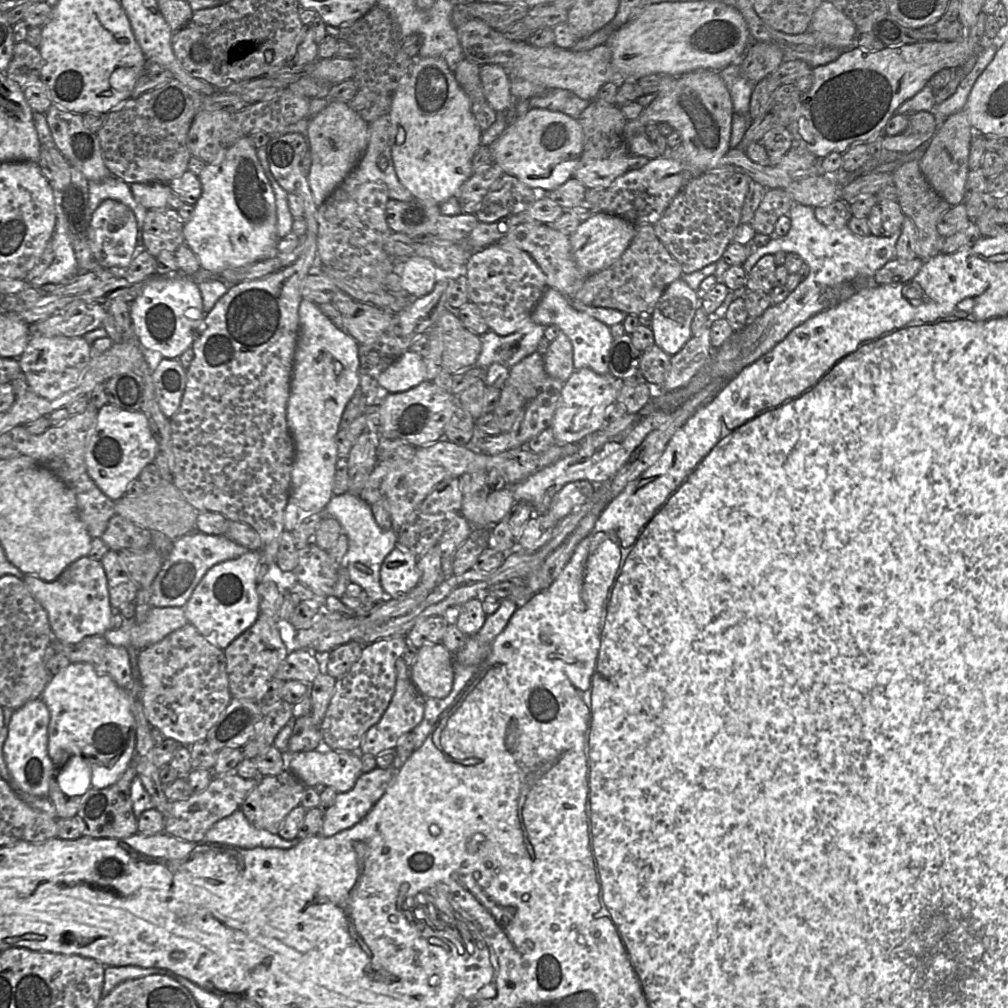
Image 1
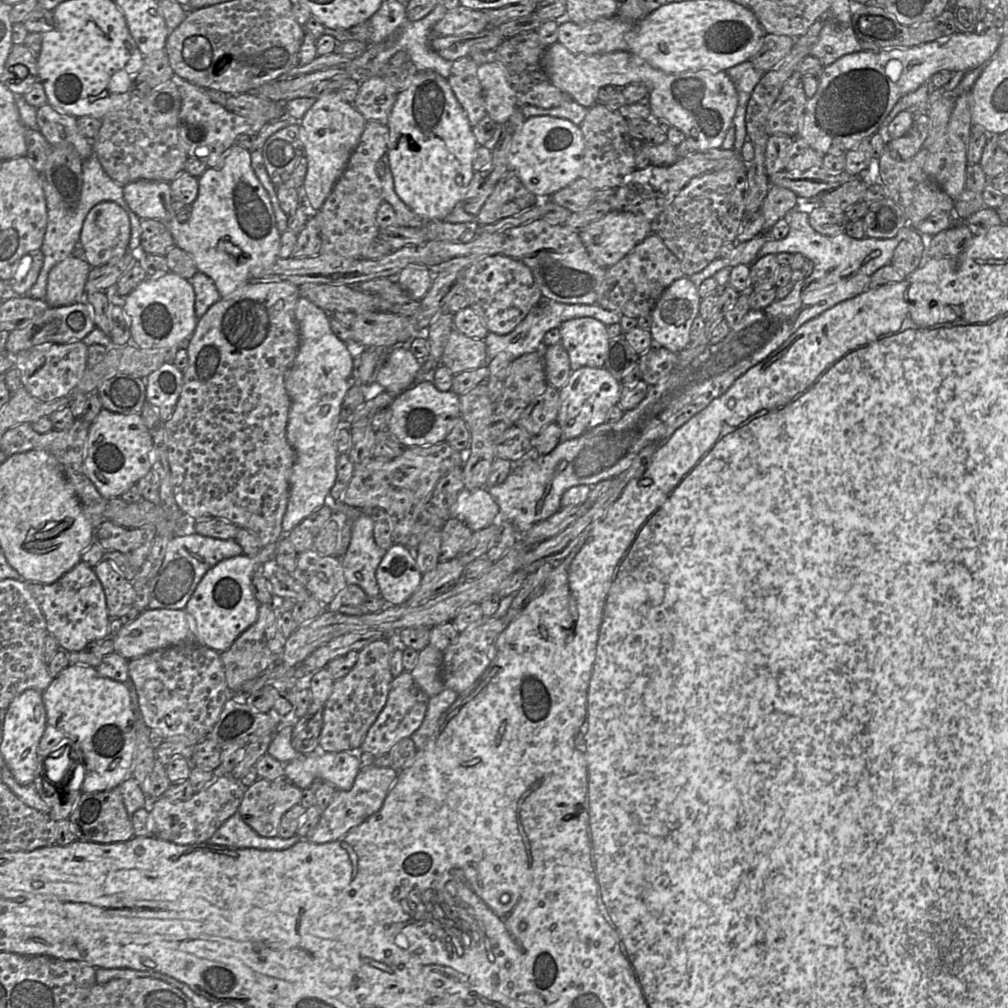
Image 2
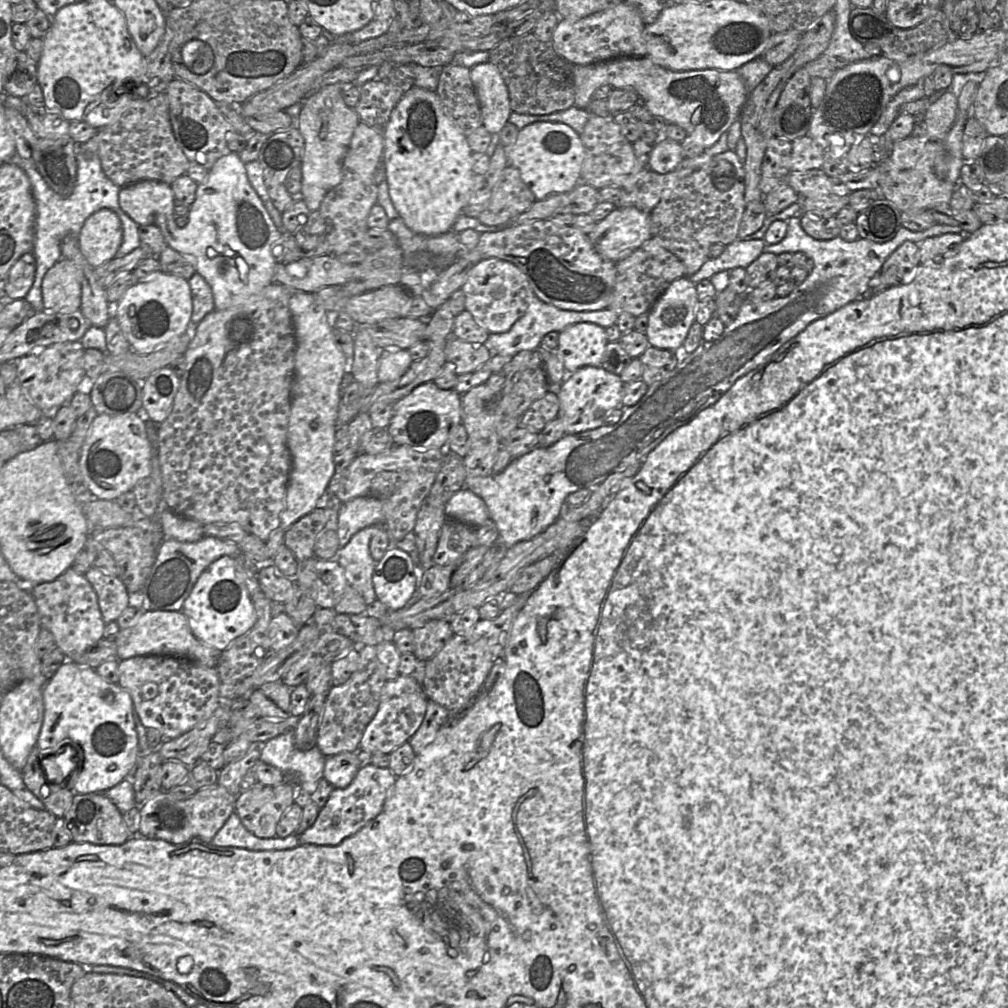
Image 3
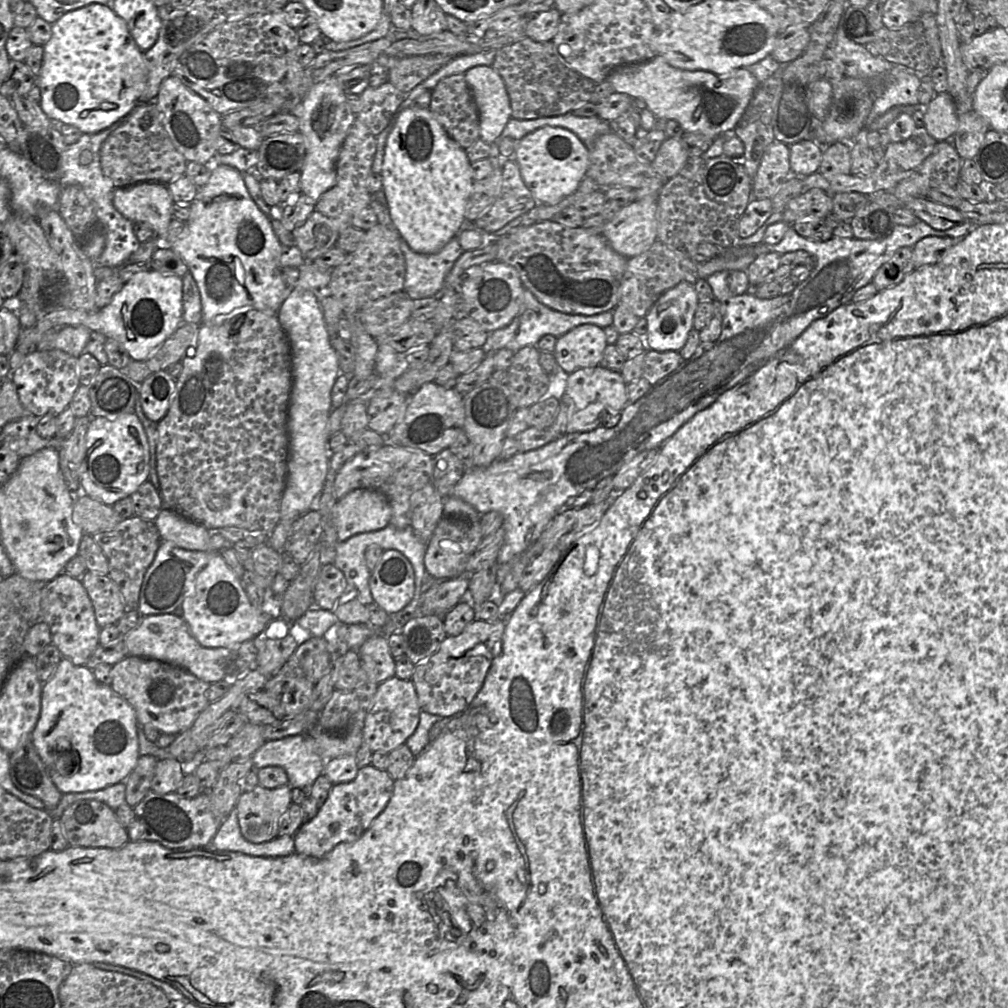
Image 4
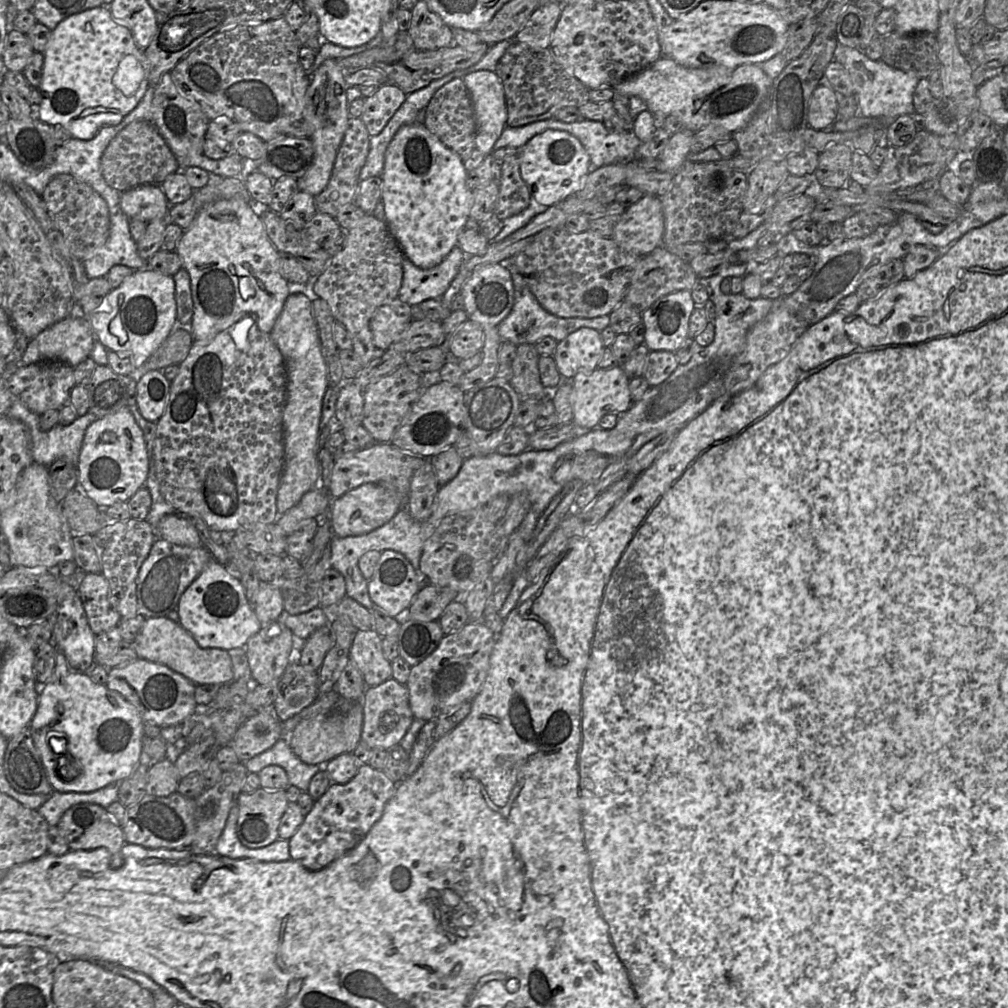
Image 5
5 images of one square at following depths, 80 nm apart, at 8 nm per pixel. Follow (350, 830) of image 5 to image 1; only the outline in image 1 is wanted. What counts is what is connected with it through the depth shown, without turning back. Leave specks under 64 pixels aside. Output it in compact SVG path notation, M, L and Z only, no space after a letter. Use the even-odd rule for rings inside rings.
M377 767L362 773L350 791L339 792L324 814L320 835L332 837L362 821L392 784L395 773Z

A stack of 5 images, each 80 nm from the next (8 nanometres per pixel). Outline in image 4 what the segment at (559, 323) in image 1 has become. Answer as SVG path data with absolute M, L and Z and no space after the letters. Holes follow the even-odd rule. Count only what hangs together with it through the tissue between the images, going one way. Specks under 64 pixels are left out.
M595 324L579 325L557 338L554 356L562 376L569 375L581 368L598 366L608 345L604 329Z

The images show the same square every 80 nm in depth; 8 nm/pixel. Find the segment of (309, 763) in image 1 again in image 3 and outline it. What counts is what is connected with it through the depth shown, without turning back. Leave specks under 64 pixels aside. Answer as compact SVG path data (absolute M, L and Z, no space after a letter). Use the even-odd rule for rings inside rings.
M343 752L326 757L323 776L334 788L346 788L359 770L359 760L354 752Z

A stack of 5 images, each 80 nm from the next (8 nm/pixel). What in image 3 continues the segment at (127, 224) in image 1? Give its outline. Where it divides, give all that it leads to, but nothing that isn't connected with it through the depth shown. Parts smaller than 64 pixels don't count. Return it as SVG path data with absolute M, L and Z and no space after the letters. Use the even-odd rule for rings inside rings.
M107 208L91 214L79 233L79 247L93 268L115 257L122 240L122 223L117 214Z

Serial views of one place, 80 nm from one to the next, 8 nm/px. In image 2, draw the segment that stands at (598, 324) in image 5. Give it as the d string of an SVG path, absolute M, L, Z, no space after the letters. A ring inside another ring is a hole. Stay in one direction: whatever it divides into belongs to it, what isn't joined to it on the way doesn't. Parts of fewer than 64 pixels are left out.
M542 299L510 333L498 335L488 332L483 340L486 345L487 362L490 362L495 357L504 357L509 362L512 362L524 354L539 351L542 346L543 337L549 330L559 328L567 320L582 317L592 317L601 321L606 326L610 326L614 323L619 323L622 315L604 309L597 304L564 304L549 299Z

